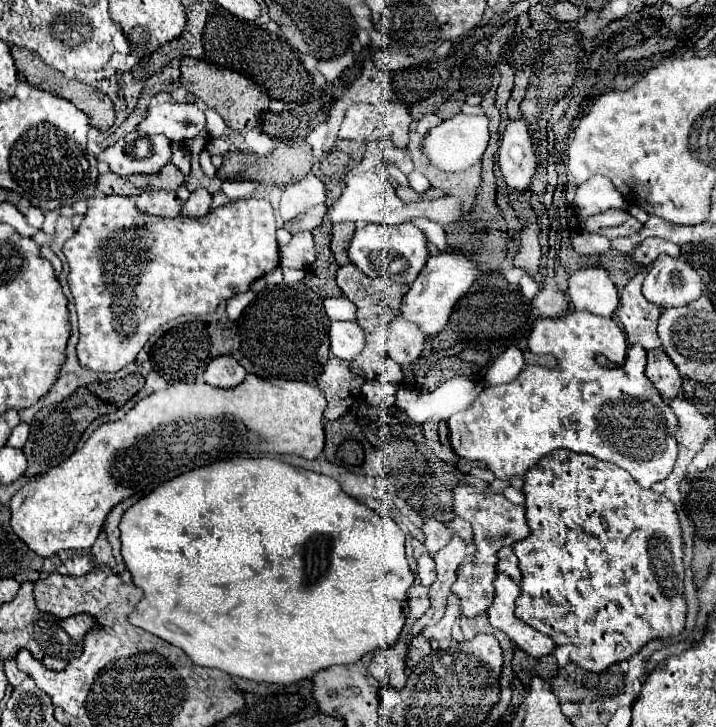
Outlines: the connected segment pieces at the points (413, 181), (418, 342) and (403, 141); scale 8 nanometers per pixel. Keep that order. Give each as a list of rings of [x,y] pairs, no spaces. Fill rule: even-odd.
[[[410,172],[410,174],[408,174],[408,184],[410,184],[410,188],[412,188],[414,192],[418,192],[418,194],[424,194],[426,190],[430,190],[428,178],[426,178],[424,174],[420,174],[420,172]]]
[[[396,316],[388,328],[388,356],[398,364],[408,366],[418,360],[424,340],[426,336],[416,332],[416,326],[410,326],[410,322]]]
[[[354,104],[344,116],[338,138],[358,142],[390,140],[396,148],[406,148],[410,122],[412,118],[404,104]]]

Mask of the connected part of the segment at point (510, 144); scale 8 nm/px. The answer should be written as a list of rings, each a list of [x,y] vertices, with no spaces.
[[[510,120],[498,148],[498,166],[510,190],[528,190],[532,184],[534,150],[526,122]]]

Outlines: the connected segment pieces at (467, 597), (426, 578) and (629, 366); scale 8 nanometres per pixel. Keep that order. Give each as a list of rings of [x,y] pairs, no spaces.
[[[466,476],[466,480],[468,480],[468,484],[454,488],[454,514],[462,516],[464,520],[468,520],[474,526],[476,552],[470,562],[458,566],[458,570],[456,570],[458,578],[452,584],[452,592],[460,598],[462,608],[464,608],[464,616],[474,618],[478,614],[486,614],[486,610],[490,608],[490,604],[494,600],[494,584],[492,582],[498,576],[496,552],[502,546],[514,546],[516,542],[526,538],[530,534],[530,526],[526,522],[524,506],[514,506],[514,504],[506,502],[504,496],[492,494],[488,490],[488,484],[474,478],[474,476]]]
[[[424,554],[424,556],[420,556],[416,562],[418,562],[416,570],[418,570],[418,576],[420,576],[420,580],[422,580],[422,586],[430,586],[430,584],[434,582],[434,578],[436,578],[434,560]]]
[[[570,312],[568,316],[562,318],[542,318],[534,324],[530,338],[528,338],[528,350],[534,354],[552,354],[556,358],[556,368],[546,368],[546,366],[536,366],[536,364],[526,364],[522,368],[522,372],[518,374],[518,378],[514,382],[508,384],[500,384],[500,386],[488,386],[480,392],[480,396],[474,400],[474,404],[458,414],[454,414],[448,422],[450,426],[450,444],[454,448],[454,452],[464,458],[464,460],[480,460],[488,466],[488,470],[494,472],[496,478],[500,480],[510,480],[512,476],[524,478],[524,474],[536,466],[540,462],[540,458],[548,456],[552,450],[572,450],[572,452],[580,452],[580,454],[590,454],[598,460],[604,462],[612,462],[620,468],[624,468],[626,472],[630,472],[634,476],[634,480],[644,486],[644,488],[652,488],[656,482],[662,482],[674,468],[676,456],[678,456],[678,442],[676,442],[676,430],[678,430],[678,420],[676,414],[672,412],[672,408],[666,404],[666,400],[658,394],[658,390],[654,388],[654,384],[646,378],[644,374],[644,366],[646,366],[646,350],[640,345],[632,345],[626,342],[624,332],[620,330],[620,326],[612,320],[612,318],[598,318],[592,314],[578,314],[578,312]]]

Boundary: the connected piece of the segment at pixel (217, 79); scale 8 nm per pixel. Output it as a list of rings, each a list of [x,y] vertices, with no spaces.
[[[182,58],[180,60],[180,72],[182,72],[182,86],[194,94],[198,100],[206,102],[208,108],[214,108],[226,122],[226,126],[234,132],[250,132],[258,126],[262,112],[266,110],[266,92],[258,88],[256,82],[246,78],[240,72],[228,70],[224,66],[214,66],[196,58]]]

